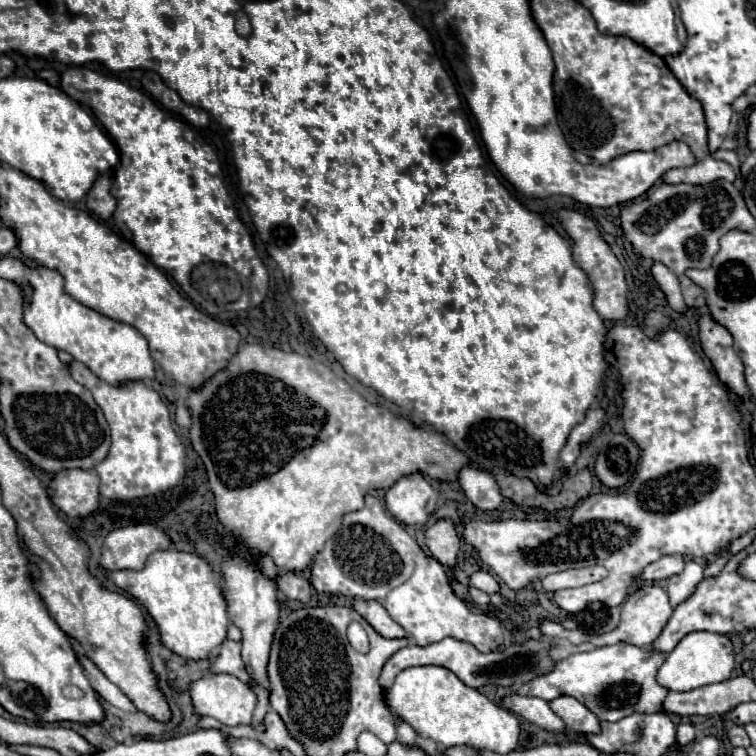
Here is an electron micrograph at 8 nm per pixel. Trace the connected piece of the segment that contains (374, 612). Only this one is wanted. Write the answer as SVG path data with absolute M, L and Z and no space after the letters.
M354 600L354 610L384 638L408 638L408 632L398 626L386 608L374 600Z

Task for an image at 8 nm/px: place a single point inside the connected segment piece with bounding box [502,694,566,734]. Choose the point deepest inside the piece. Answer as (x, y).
(535, 710)

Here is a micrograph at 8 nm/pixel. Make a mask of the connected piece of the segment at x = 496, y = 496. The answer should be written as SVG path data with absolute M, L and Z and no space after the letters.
M460 468L458 484L468 496L468 500L480 510L494 510L502 504L500 486L490 472L482 472L474 468Z

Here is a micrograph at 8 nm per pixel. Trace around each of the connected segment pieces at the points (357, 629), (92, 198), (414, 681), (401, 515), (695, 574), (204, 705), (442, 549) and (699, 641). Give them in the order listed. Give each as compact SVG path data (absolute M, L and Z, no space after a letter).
M352 622L348 626L348 640L354 646L354 650L358 650L358 652L368 652L368 648L370 648L368 646L368 636L358 622Z
M100 176L94 186L90 188L86 196L86 206L90 212L94 212L98 218L108 220L116 208L116 200L110 196L110 178Z
M418 666L402 670L396 682L386 690L386 704L394 718L410 724L418 736L432 738L444 748L468 746L474 750L492 750L508 754L518 748L520 724L518 720L498 708L478 690L466 686L456 674L440 666Z
M420 472L400 478L386 490L386 508L406 526L426 524L434 506L436 492Z
M686 562L684 566L684 572L678 574L678 576L672 576L666 580L666 590L668 590L668 596L670 596L670 604L672 608L676 608L680 602L688 600L696 586L702 582L702 566L696 564L696 562Z
M208 674L200 680L190 682L188 686L192 706L198 716L212 716L218 722L226 726L238 726L238 724L250 724L252 722L252 710L256 706L256 694L248 688L246 682L238 680L230 674Z
M438 520L432 524L426 530L426 546L440 564L452 566L460 552L460 536L454 530L454 524L450 520Z
M690 632L666 656L656 678L660 686L664 686L666 690L688 692L706 684L728 680L732 668L734 668L734 650L732 650L732 642L726 636L714 632Z

